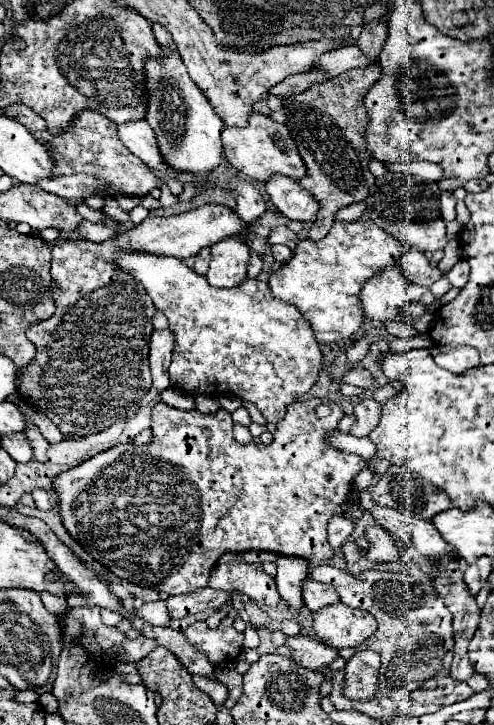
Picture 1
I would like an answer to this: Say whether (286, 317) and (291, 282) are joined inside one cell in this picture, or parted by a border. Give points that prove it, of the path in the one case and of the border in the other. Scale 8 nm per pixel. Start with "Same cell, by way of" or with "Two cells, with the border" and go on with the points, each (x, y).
Two cells, with the border (268, 282), (272, 296), (276, 300), (292, 305), (292, 308), (297, 308), (300, 316), (303, 316), (304, 320), (308, 321), (314, 333), (316, 344)

